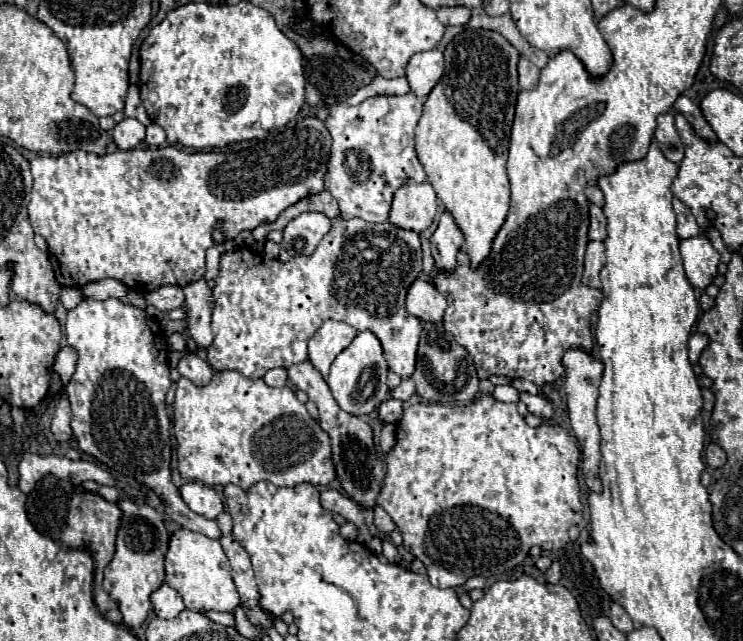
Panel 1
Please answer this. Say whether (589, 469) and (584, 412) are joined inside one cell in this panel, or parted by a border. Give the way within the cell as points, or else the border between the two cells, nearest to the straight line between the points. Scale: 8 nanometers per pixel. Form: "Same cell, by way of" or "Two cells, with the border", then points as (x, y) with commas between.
Same cell, by way of (592, 440)

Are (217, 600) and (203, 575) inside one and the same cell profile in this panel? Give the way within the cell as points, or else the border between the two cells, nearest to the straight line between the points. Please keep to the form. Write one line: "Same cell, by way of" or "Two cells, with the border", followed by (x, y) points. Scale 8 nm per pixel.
Same cell, by way of (207, 589)

